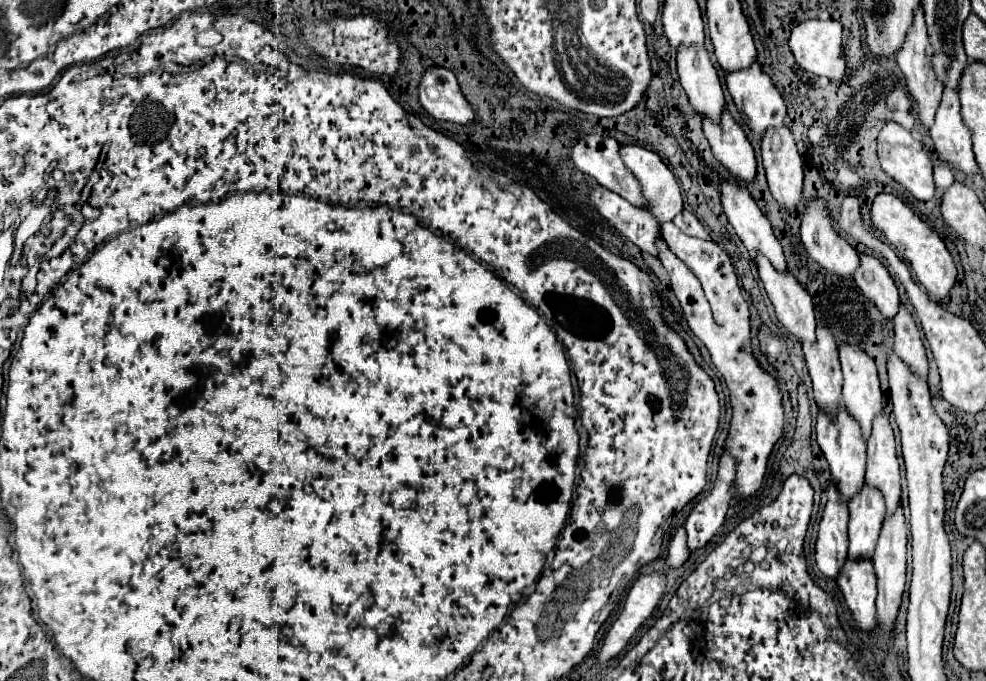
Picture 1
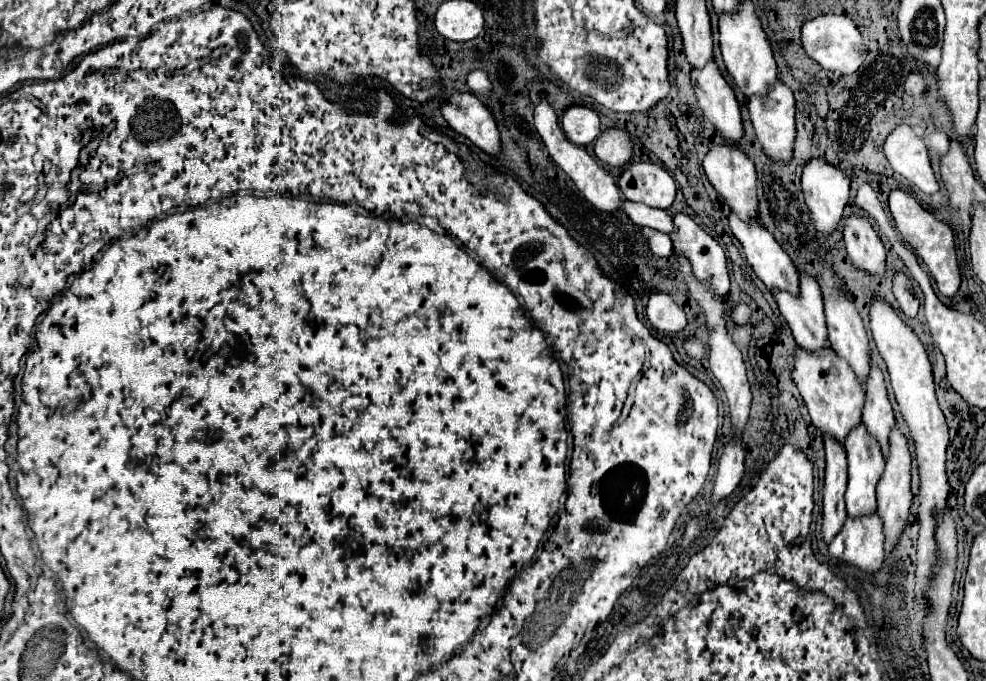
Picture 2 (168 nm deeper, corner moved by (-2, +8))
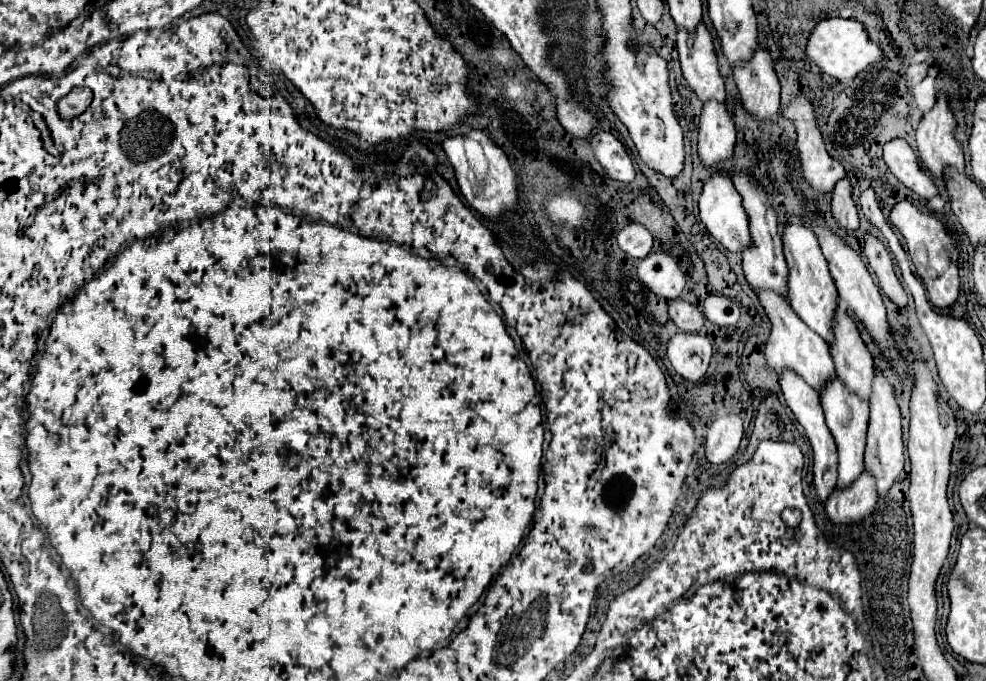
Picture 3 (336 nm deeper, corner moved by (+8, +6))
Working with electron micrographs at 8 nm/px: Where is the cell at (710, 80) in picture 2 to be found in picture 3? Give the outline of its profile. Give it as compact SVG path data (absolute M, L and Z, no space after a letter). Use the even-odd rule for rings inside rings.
M701 22L693 46L687 44L687 32L677 32L677 50L683 76L689 88L699 96L701 102L715 100L725 104L725 86L717 70L717 58L711 42L711 34Z

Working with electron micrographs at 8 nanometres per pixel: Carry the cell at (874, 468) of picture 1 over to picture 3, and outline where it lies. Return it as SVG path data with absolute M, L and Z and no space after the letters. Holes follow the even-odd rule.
M839 306L835 316L835 334L837 340L831 346L831 354L835 360L837 376L847 386L847 390L855 392L855 396L869 402L871 398L871 382L875 376L873 358L863 344L855 322L847 316L845 306Z

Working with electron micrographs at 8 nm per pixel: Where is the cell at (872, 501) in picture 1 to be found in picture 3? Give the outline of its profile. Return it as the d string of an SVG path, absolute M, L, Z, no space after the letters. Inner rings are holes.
M841 380L831 382L823 392L823 412L827 426L835 438L837 450L839 450L839 476L837 476L837 486L849 486L855 482L855 478L863 472L863 452L865 452L865 442L867 442L867 418L869 418L869 406L867 402L859 400L855 394L851 394Z

